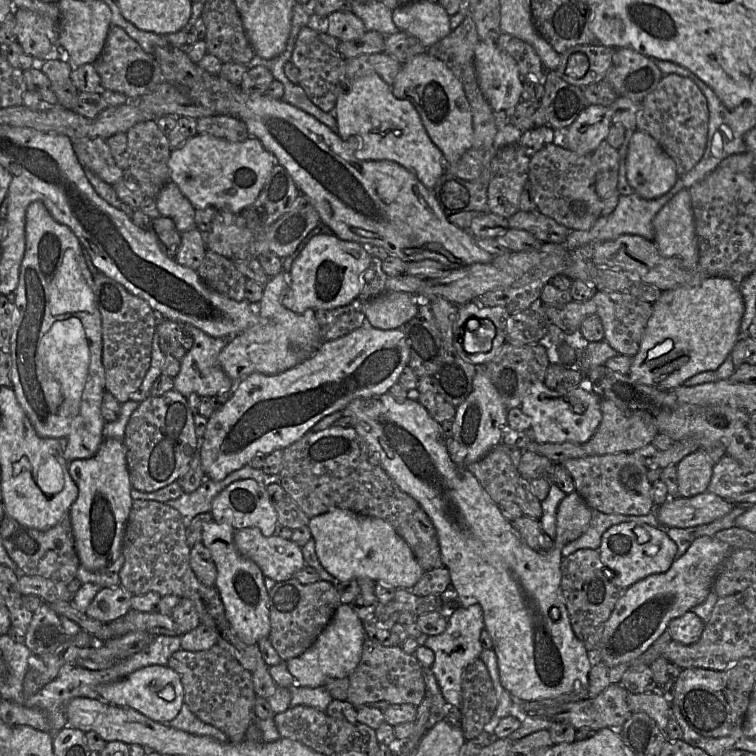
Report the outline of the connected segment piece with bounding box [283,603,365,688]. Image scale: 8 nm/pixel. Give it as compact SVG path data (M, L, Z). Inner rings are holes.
M341 603L330 621L311 647L302 655L287 661L286 667L301 687L326 686L334 679L349 677L358 665L365 641L363 621L351 604Z

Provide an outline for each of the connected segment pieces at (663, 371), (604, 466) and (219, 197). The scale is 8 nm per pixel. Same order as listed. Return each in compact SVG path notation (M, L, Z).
M708 277L696 286L662 291L653 303L652 316L628 376L637 383L673 390L695 374L716 370L739 339L743 314L738 283L726 277Z
M621 452L568 459L562 466L573 478L576 492L591 510L605 514L642 516L649 514L656 507L653 484L647 477L648 468L633 453Z
M198 133L171 151L168 167L170 181L173 181L180 192L188 199L195 209L214 207L217 210L227 210L242 214L242 211L252 205L263 186L267 182L272 169L278 164L276 157L267 151L255 137L248 137L239 142L230 142L209 134Z

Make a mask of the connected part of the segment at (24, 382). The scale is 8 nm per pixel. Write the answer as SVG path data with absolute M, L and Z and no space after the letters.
M41 201L30 203L26 210L25 253L13 294L15 312L9 348L11 388L37 434L57 440L67 462L91 458L104 441L106 424L101 412L106 392L102 321L95 297L94 277L85 263L78 238L67 226L58 223Z

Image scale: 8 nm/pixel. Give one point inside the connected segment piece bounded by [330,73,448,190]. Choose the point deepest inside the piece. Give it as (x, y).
(376, 125)

